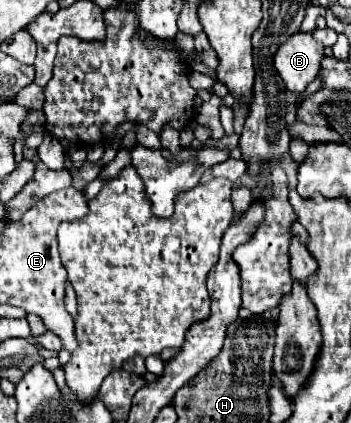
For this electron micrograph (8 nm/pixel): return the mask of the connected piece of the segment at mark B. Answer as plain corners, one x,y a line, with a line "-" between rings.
294,33
278,47
274,55
274,67
284,85
292,93
302,93
310,81
320,73
324,59
324,45
312,37
312,33

